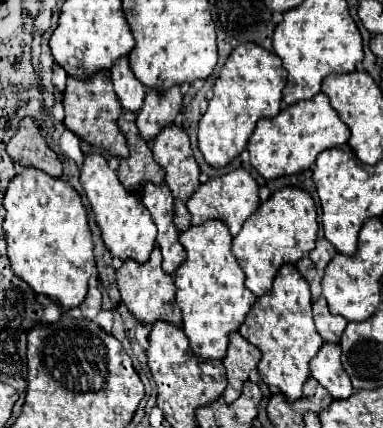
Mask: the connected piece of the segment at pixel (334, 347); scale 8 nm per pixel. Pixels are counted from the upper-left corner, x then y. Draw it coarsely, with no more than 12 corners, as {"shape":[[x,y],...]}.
{"shape":[[326,342],[310,360],[310,376],[336,400],[354,388],[340,362],[342,348]]}

